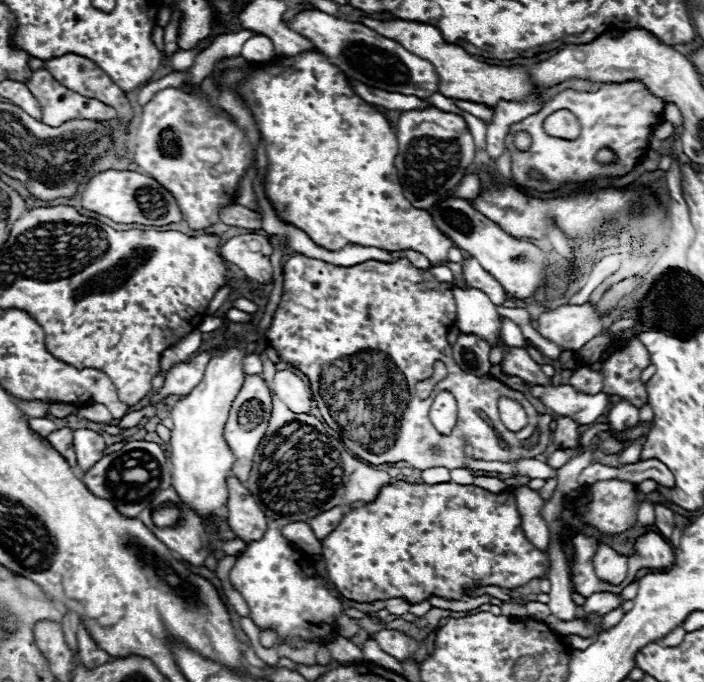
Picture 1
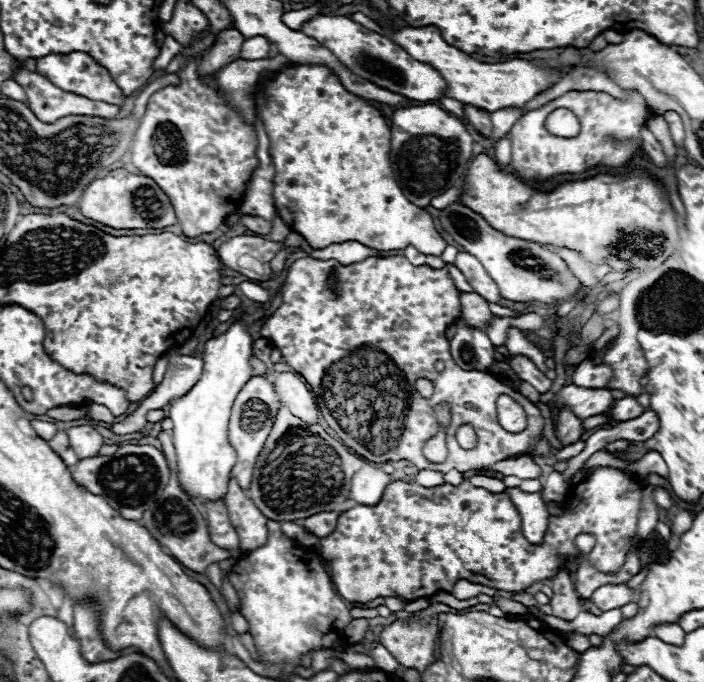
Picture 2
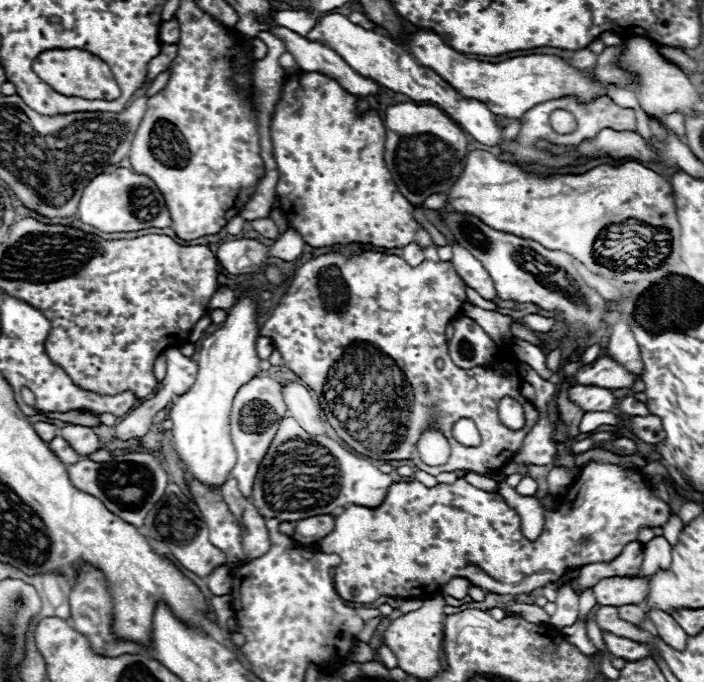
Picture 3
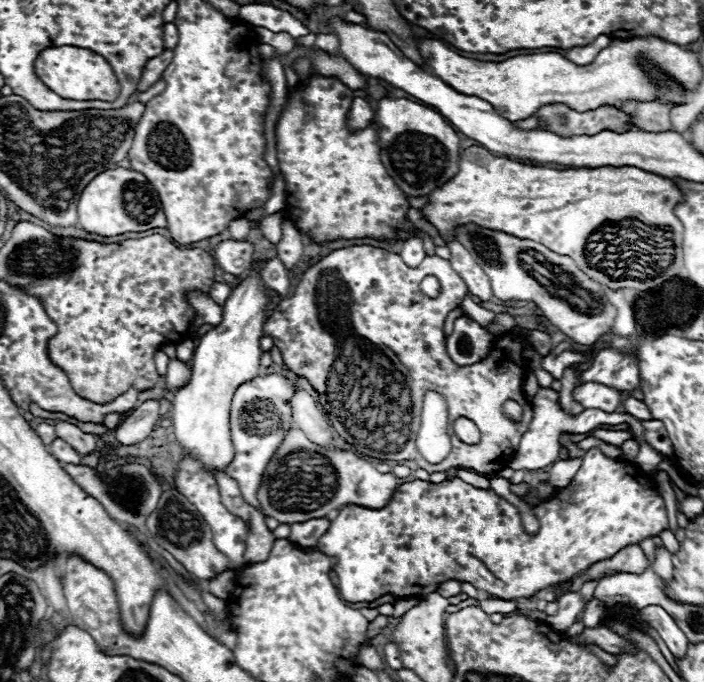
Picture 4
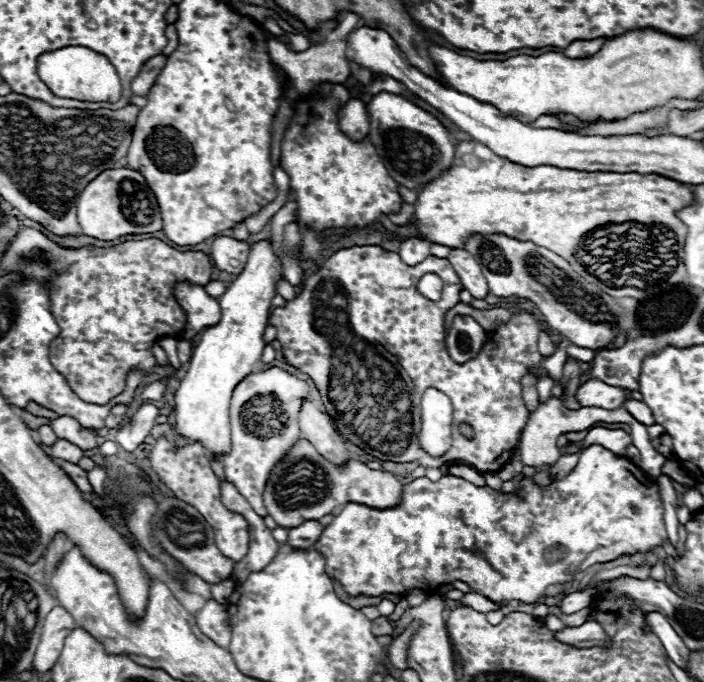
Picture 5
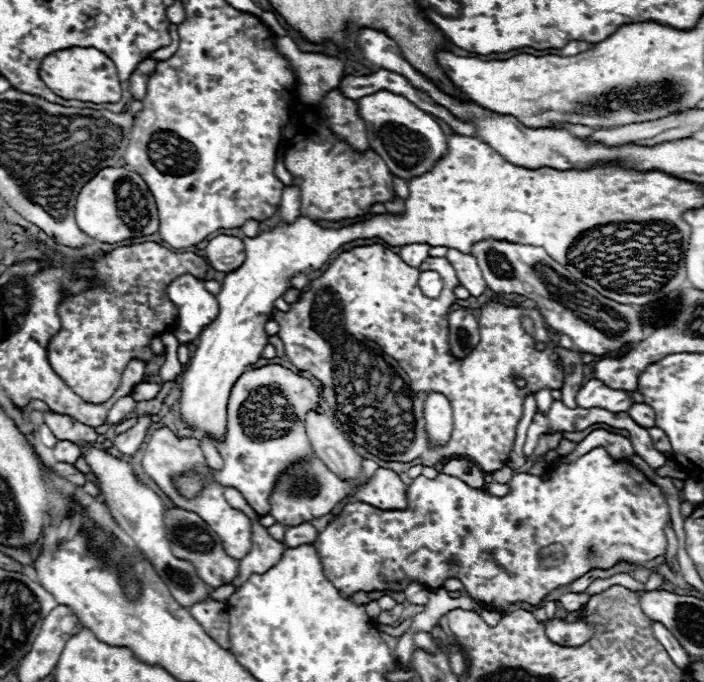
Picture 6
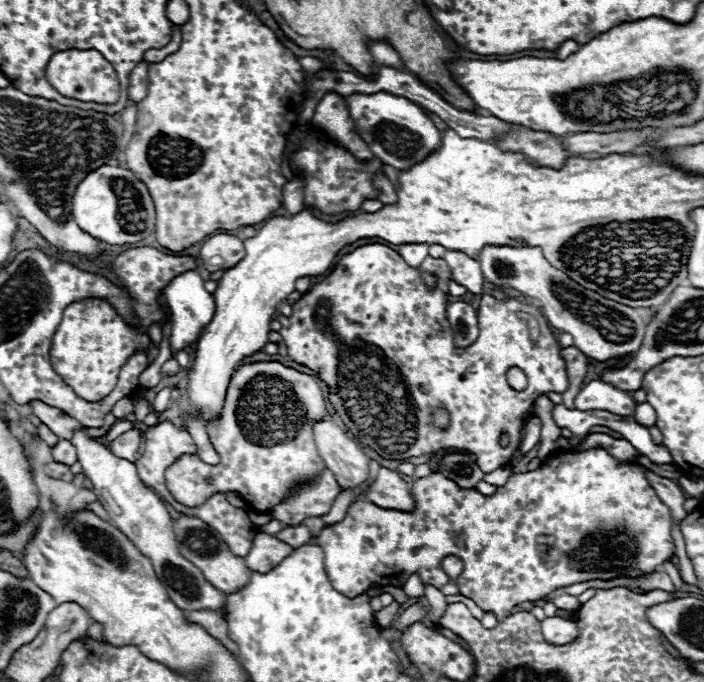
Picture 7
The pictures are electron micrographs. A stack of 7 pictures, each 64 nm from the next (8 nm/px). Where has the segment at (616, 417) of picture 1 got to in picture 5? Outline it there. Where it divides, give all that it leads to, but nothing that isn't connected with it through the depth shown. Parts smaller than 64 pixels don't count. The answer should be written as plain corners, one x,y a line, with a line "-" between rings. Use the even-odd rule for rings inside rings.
626,400
626,404
624,404
624,408
628,410
628,412
632,412
632,416
636,416
636,420
640,420
642,424
654,424
654,416
652,416
652,410
644,404
644,402
640,402
640,400

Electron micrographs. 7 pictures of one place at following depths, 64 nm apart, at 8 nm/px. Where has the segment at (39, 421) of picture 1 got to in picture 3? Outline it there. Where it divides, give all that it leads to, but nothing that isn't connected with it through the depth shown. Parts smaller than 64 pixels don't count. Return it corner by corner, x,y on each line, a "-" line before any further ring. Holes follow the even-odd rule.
36,422
36,424
34,424
34,430
36,430
36,434
38,434
44,442
50,442
52,438
58,436
58,426
48,424
48,422

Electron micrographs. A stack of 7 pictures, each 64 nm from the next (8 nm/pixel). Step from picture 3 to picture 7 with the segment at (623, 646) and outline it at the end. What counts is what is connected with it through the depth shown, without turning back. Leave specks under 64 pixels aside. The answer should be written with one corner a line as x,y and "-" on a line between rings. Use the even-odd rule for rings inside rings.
546,618
542,622
542,636
550,644
568,644
578,638
580,630
574,620
564,620
564,618

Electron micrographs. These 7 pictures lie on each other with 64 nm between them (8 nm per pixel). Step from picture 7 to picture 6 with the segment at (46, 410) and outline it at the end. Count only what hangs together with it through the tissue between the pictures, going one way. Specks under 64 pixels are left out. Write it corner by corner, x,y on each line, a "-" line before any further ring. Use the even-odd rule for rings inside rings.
44,414
44,422
46,426
54,432
54,436
58,440
70,440
74,444
82,442
82,444
94,444
98,434
92,426
84,426
78,420
74,420
72,416
64,416
64,414

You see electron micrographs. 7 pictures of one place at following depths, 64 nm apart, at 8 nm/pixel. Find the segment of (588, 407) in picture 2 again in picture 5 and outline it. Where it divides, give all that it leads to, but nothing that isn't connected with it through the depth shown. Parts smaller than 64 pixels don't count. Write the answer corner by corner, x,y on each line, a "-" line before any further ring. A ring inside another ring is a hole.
588,380
578,388
576,400
580,402
580,406
616,410
616,408
622,408
622,404
626,402
626,390
608,386
600,380

